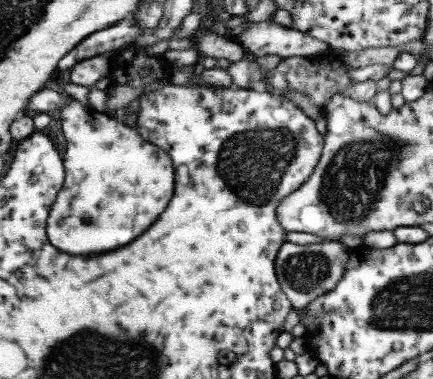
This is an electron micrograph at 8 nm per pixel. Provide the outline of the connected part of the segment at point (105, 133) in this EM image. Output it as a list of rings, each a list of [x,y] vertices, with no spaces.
[[[73,101],[71,105],[61,109],[61,127],[67,137],[67,151],[65,151],[67,181],[59,191],[55,205],[51,207],[47,227],[51,245],[71,255],[105,253],[129,245],[135,237],[139,237],[145,229],[149,229],[169,205],[177,181],[173,157],[161,151],[161,147],[145,141],[145,137],[141,137],[137,129],[123,125],[109,113],[99,113],[93,107],[85,109],[79,101]]]

